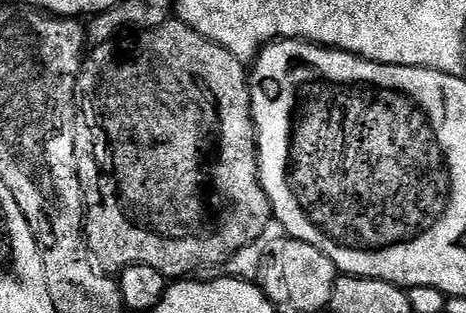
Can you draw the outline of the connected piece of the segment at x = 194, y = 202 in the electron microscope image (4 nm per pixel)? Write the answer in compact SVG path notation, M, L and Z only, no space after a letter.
M176 17L158 25L158 29L142 31L125 39L128 39L125 43L113 41L95 44L87 52L84 66L80 68L80 75L76 79L76 113L79 116L76 124L76 164L84 194L84 237L91 254L101 264L104 262L105 268L150 265L150 269L158 269L158 273L170 281L195 276L200 273L196 271L208 271L211 267L223 268L234 257L234 253L238 253L238 249L246 249L246 245L258 241L266 225L274 219L258 169L256 126L252 120L252 98L248 88L249 72L245 64L234 57L234 53L202 37L202 33L190 29L190 25L181 23Z

